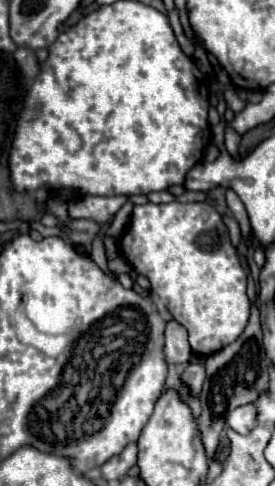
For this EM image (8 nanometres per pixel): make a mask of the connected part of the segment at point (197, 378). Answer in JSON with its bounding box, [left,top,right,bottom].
[182,364,206,394]

